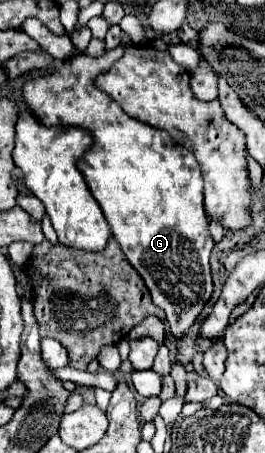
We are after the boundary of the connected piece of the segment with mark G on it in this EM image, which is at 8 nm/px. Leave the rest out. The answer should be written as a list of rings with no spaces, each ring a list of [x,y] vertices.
[[[120,43],[118,47],[106,51],[104,57],[88,57],[84,53],[74,55],[72,59],[52,69],[48,75],[36,81],[28,81],[24,85],[24,101],[30,111],[34,111],[34,115],[46,125],[78,125],[92,131],[94,145],[78,161],[78,169],[82,171],[94,199],[100,203],[112,237],[120,243],[126,259],[144,279],[154,305],[166,313],[174,339],[180,341],[212,297],[212,275],[208,259],[214,241],[210,237],[208,215],[202,205],[202,175],[194,155],[174,143],[168,131],[156,131],[148,123],[130,119],[112,97],[94,87],[94,77],[106,71],[116,59],[120,59],[126,47],[126,43]]]

